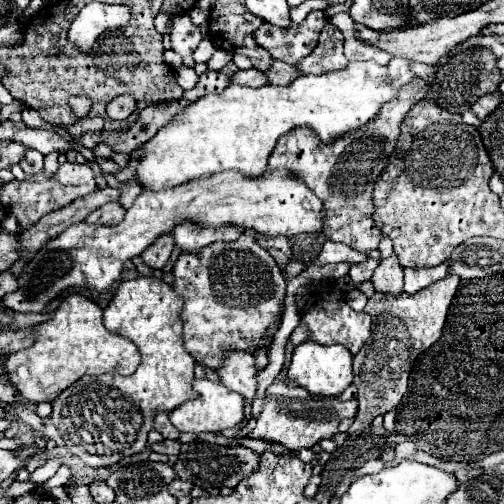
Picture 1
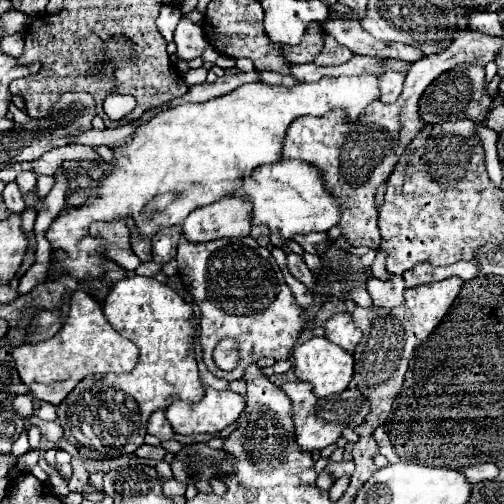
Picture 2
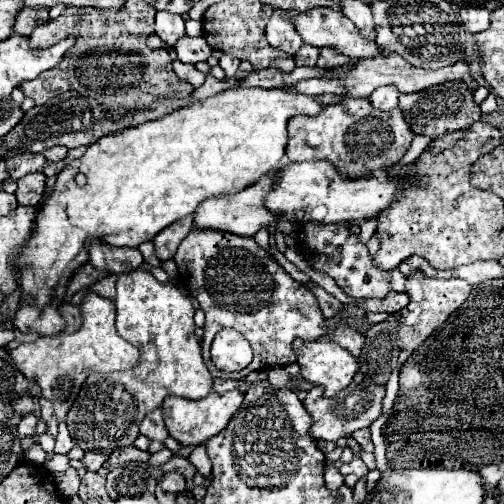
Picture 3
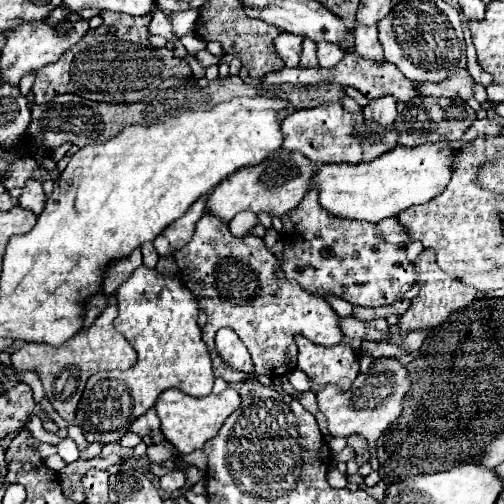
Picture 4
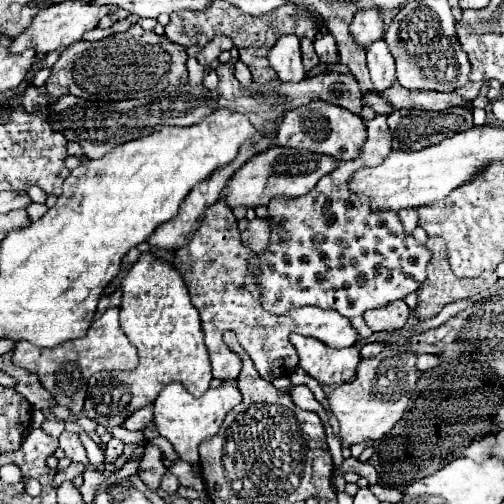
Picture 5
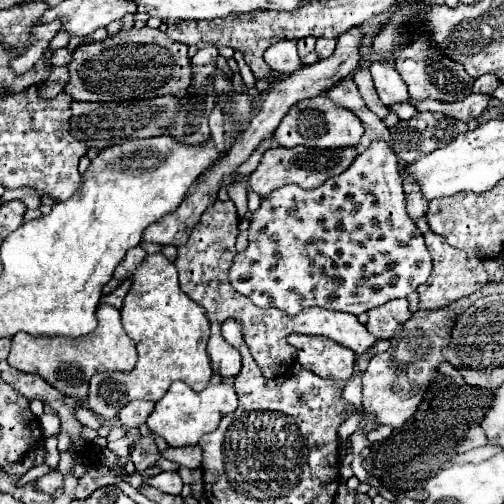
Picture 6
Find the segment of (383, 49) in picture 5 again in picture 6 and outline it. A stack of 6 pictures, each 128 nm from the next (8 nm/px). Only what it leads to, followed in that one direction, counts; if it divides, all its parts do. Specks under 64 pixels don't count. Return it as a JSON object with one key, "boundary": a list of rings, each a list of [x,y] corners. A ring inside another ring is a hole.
{"boundary":[[[374,60],[370,64],[370,72],[372,72],[372,80],[376,86],[376,92],[380,96],[380,100],[390,106],[394,102],[406,102],[408,90],[406,84],[402,82],[400,74],[396,72],[392,62],[384,62],[384,60]]]}

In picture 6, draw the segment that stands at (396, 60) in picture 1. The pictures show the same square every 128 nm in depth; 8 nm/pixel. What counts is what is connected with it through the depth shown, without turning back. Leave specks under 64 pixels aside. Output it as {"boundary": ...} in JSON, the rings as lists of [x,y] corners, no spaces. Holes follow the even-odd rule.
{"boundary":[[[372,140],[370,146],[364,148],[356,156],[356,160],[342,174],[332,176],[322,186],[318,186],[314,190],[302,190],[302,188],[292,184],[292,186],[278,188],[270,196],[262,198],[262,206],[252,214],[252,224],[248,228],[250,244],[248,244],[248,248],[244,252],[238,252],[234,256],[234,264],[232,264],[232,270],[230,270],[230,282],[236,288],[236,292],[248,296],[256,306],[260,306],[260,308],[278,308],[282,312],[288,312],[290,316],[298,314],[302,308],[308,308],[308,306],[320,306],[320,308],[326,308],[326,310],[338,310],[338,312],[348,312],[348,314],[360,316],[368,308],[386,304],[388,300],[406,298],[410,292],[414,292],[420,284],[424,284],[428,280],[428,276],[432,272],[432,260],[430,260],[430,254],[428,254],[428,250],[424,246],[424,236],[420,234],[416,224],[406,214],[404,202],[406,202],[406,196],[404,196],[404,190],[402,190],[402,178],[400,178],[400,172],[398,172],[396,154],[392,152],[392,148],[390,148],[390,144],[386,140]]]}

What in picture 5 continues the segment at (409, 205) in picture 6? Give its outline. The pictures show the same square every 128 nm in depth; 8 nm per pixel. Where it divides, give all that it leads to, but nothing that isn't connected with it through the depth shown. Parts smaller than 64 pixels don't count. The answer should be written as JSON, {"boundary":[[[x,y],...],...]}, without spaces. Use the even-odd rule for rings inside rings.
{"boundary":[[[404,210],[404,212],[398,212],[398,216],[400,216],[404,232],[414,232],[414,228],[418,226],[418,214],[416,214],[416,210]]]}

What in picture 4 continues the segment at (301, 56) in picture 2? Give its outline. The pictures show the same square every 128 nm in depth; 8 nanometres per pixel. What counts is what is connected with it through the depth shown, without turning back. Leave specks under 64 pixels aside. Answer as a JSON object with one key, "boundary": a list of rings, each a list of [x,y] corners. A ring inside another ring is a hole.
{"boundary":[[[304,40],[302,44],[302,58],[300,58],[300,66],[302,68],[314,68],[318,64],[316,60],[316,44],[312,40]]]}

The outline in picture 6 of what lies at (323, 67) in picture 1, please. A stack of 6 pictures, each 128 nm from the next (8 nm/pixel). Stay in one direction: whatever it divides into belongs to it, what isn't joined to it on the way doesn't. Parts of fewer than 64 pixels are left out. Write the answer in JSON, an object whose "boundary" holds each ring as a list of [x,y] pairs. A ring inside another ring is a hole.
{"boundary":[[[318,38],[318,40],[316,40],[316,54],[318,54],[318,58],[328,58],[328,56],[332,56],[334,44],[336,44],[336,40]]]}

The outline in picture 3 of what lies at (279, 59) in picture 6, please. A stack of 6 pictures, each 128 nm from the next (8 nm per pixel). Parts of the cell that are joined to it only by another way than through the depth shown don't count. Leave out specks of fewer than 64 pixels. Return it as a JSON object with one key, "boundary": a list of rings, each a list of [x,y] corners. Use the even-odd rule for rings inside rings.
{"boundary":[[[276,8],[266,26],[266,38],[270,46],[280,48],[290,56],[294,56],[298,48],[302,46],[300,34],[296,32],[296,28],[292,28],[292,12],[296,10],[278,10]]]}

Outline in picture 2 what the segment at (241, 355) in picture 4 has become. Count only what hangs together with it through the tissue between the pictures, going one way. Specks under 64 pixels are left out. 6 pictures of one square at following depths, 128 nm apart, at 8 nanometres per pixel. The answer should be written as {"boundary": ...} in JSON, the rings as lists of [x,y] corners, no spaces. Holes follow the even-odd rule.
{"boundary":[[[222,340],[220,346],[216,346],[216,350],[214,350],[214,360],[216,360],[216,366],[220,366],[224,370],[234,368],[238,362],[236,342],[234,340]]]}

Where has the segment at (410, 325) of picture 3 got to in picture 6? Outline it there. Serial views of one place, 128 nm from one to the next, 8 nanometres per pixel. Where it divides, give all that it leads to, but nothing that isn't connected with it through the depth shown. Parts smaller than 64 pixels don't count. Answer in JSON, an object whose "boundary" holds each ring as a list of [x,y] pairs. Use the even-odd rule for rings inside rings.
{"boundary":[[[428,232],[424,234],[426,238],[426,248],[432,256],[432,262],[434,262],[434,268],[432,268],[432,274],[430,278],[426,280],[426,284],[422,284],[418,288],[418,294],[420,294],[420,310],[436,310],[436,308],[444,308],[476,290],[480,290],[482,286],[488,284],[488,274],[482,266],[482,260],[478,258],[468,258],[464,252],[452,248],[442,236],[434,234],[434,232]]]}

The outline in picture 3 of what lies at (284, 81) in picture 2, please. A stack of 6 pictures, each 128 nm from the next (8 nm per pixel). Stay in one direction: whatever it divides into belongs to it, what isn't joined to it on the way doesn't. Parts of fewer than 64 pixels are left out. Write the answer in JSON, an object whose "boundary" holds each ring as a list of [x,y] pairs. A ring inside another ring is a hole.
{"boundary":[[[302,80],[300,84],[290,86],[296,92],[302,94],[338,94],[344,96],[344,88],[338,82],[326,82],[326,80]]]}

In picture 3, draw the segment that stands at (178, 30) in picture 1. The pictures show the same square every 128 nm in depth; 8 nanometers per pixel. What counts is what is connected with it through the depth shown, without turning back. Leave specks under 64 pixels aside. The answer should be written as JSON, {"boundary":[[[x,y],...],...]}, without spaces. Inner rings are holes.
{"boundary":[[[182,36],[176,46],[174,46],[176,54],[178,54],[178,60],[180,62],[186,62],[186,64],[196,64],[196,62],[206,62],[212,54],[212,48],[208,46],[206,38],[204,36]]]}

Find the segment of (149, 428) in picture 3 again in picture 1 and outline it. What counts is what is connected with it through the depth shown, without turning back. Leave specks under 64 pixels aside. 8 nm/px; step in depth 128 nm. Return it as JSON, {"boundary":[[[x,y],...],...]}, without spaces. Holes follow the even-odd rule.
{"boundary":[[[160,412],[156,418],[154,418],[154,428],[164,436],[164,438],[172,438],[172,440],[178,440],[180,438],[180,432],[172,426],[172,422],[168,420],[168,412]]]}

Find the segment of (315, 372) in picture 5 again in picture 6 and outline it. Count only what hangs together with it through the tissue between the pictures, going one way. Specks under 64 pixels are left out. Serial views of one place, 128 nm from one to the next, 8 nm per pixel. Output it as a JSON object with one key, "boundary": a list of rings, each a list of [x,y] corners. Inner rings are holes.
{"boundary":[[[290,334],[288,344],[298,350],[298,362],[302,364],[302,368],[308,368],[320,378],[346,382],[354,374],[356,354],[324,336]]]}

